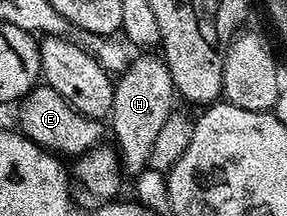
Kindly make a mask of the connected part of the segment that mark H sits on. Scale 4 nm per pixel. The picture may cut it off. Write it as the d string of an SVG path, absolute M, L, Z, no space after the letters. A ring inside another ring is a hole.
M150 51L143 52L142 57L135 56L123 73L117 74L114 81L114 98L108 118L108 125L114 128L113 144L118 156L122 158L125 174L136 177L150 164L152 147L156 147L156 137L165 121L175 112L176 90L172 75L165 60Z

